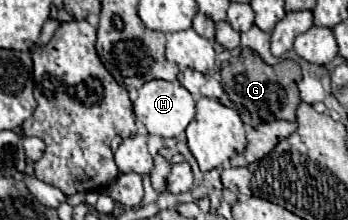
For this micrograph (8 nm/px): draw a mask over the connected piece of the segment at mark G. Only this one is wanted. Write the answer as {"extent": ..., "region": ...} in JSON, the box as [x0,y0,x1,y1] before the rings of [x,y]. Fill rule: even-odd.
{"extent":[221,49,301,125],"region":[[[241,49],[241,55],[229,63],[229,67],[221,69],[221,83],[239,111],[241,119],[247,125],[261,125],[263,121],[287,119],[295,121],[299,99],[297,83],[301,79],[301,67],[295,61],[281,61],[275,67],[267,65],[255,51]]]}

